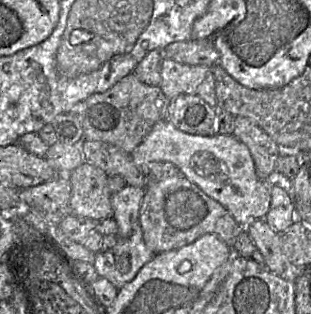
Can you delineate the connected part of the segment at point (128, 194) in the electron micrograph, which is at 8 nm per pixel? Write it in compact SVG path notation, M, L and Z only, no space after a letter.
M126 185L112 194L113 219L117 223L117 236L129 238L139 225L139 211L145 189Z

